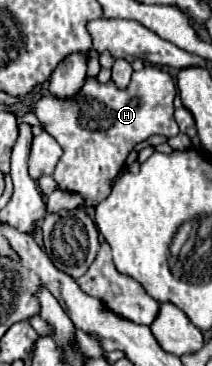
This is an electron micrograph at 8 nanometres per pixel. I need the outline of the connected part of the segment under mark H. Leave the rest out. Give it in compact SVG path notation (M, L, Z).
M146 63L144 69L134 71L126 89L116 89L112 81L98 83L96 77L88 77L74 99L42 95L32 111L64 149L64 157L54 171L58 189L78 193L82 197L80 207L96 207L104 201L110 195L112 179L124 169L128 153L132 153L140 141L156 133L166 137L180 133L174 121L176 93L172 75Z

